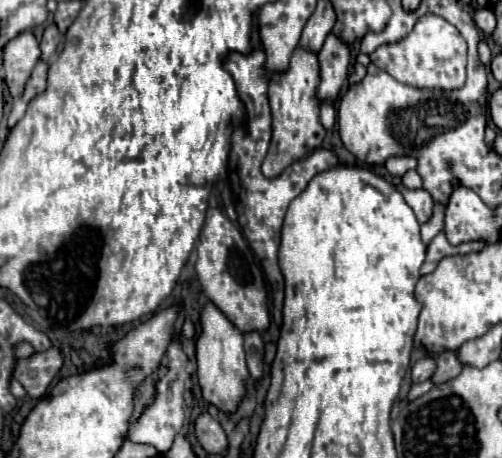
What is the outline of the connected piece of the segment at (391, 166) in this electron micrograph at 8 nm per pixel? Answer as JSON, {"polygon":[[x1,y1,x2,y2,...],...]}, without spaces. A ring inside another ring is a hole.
{"polygon":[[412,157,388,159,384,167,386,167,386,171,388,171,392,177,402,177,408,169,414,169,414,167,416,167,416,159,412,159]]}

